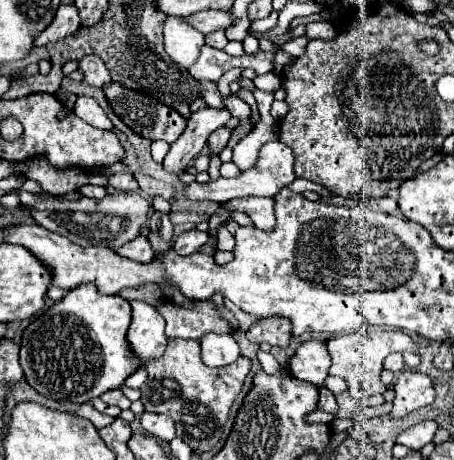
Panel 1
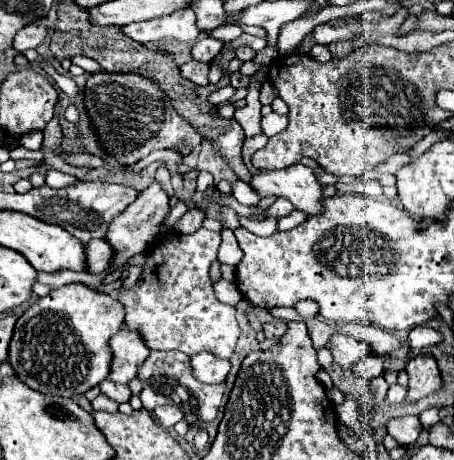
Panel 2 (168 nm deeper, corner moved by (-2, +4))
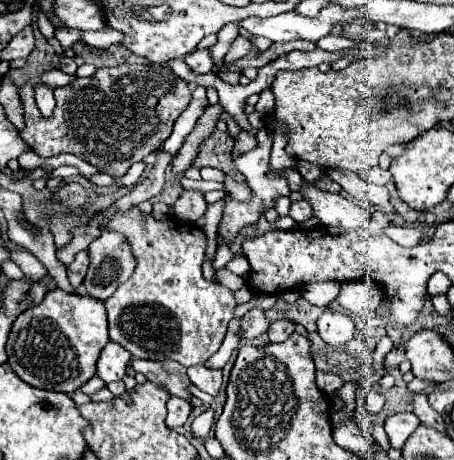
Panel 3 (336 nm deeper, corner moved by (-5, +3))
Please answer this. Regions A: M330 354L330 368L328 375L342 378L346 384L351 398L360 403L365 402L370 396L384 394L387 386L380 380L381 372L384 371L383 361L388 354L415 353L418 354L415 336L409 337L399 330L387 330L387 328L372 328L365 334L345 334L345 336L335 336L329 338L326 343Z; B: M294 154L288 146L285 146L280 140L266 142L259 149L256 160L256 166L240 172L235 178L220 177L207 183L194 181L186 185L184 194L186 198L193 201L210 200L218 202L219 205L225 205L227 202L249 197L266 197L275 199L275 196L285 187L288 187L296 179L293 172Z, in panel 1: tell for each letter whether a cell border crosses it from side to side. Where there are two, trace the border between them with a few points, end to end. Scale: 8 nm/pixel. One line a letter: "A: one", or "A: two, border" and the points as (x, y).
A: one
B: one

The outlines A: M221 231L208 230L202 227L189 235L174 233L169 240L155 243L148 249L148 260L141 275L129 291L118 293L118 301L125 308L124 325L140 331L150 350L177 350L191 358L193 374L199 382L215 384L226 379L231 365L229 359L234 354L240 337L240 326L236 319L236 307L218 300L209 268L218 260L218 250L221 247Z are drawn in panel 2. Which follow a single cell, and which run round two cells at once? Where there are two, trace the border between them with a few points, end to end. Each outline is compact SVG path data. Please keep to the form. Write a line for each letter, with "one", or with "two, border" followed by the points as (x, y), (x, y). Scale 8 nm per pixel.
A: two, border (192, 357), (200, 350), (207, 349), (227, 359)

